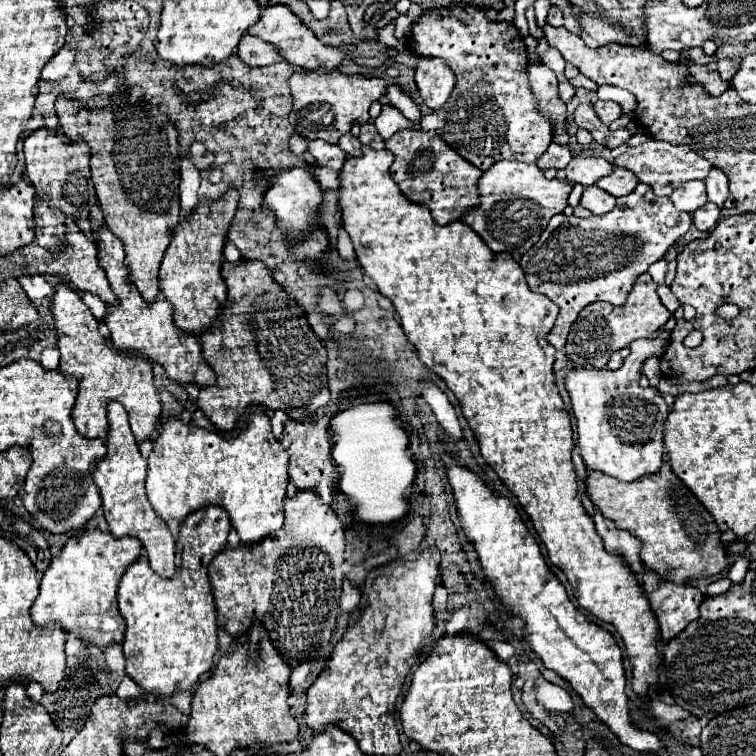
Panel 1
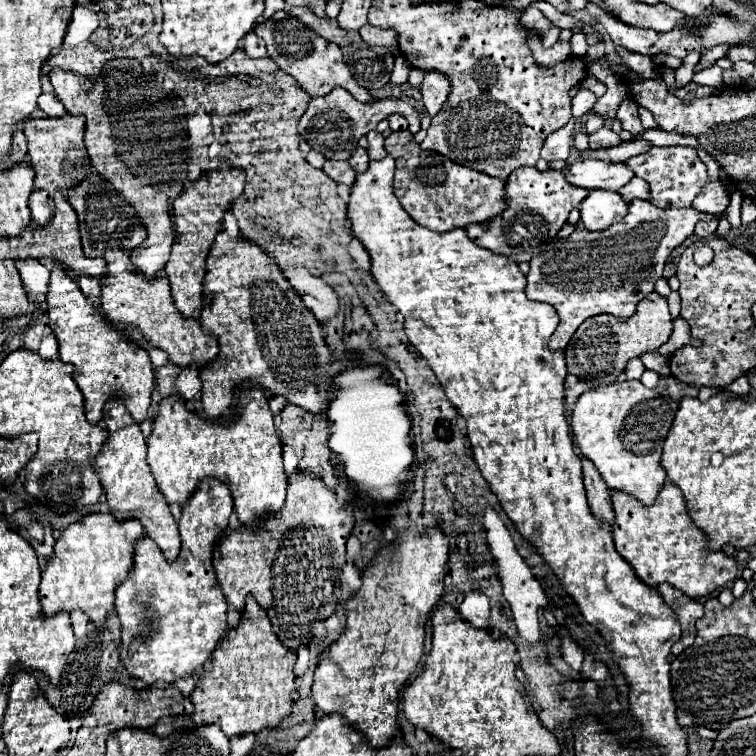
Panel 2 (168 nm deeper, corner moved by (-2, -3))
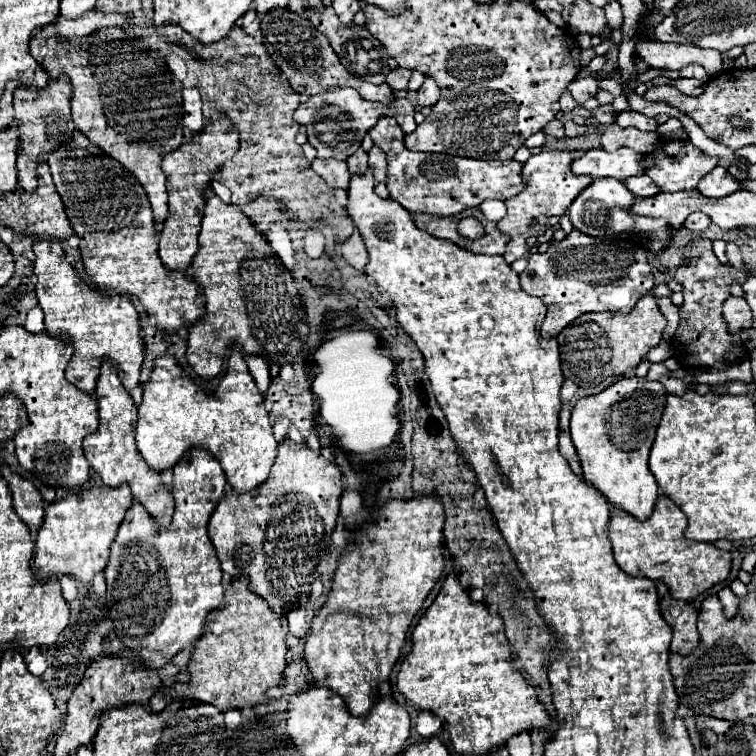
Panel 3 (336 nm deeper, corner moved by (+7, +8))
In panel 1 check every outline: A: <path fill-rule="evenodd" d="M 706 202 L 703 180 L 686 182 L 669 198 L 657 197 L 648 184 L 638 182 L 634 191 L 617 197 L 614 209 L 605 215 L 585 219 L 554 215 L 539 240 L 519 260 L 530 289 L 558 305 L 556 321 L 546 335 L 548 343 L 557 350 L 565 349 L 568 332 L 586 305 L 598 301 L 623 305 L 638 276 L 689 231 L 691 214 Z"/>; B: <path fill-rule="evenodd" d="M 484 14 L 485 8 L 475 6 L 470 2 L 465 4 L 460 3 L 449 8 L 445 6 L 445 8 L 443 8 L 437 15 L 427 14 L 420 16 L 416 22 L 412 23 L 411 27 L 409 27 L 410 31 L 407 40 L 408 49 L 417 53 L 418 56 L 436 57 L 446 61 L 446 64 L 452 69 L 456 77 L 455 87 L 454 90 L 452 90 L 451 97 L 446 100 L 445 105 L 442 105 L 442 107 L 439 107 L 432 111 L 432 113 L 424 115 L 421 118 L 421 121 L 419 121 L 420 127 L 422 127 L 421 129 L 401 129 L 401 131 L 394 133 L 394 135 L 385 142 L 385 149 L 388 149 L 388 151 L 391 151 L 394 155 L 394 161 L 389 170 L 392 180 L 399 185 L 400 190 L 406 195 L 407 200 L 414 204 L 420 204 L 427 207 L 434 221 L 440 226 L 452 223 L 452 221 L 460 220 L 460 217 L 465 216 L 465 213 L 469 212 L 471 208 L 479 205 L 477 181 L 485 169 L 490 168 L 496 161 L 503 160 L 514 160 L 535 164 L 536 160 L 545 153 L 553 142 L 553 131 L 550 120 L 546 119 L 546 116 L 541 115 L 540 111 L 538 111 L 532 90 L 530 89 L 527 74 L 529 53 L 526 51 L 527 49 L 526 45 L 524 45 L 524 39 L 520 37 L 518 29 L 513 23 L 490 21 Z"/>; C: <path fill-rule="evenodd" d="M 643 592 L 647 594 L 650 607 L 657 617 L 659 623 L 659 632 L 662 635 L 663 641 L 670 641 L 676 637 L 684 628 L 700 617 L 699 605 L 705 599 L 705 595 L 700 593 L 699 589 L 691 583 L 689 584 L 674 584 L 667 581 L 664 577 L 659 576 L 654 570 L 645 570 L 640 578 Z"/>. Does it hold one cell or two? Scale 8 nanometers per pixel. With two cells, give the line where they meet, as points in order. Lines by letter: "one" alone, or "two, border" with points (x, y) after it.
A: two, border (669, 197), (669, 200), (679, 210), (690, 214)
B: two, border (421, 130), (429, 130), (436, 133), (451, 148), (482, 171)
C: one

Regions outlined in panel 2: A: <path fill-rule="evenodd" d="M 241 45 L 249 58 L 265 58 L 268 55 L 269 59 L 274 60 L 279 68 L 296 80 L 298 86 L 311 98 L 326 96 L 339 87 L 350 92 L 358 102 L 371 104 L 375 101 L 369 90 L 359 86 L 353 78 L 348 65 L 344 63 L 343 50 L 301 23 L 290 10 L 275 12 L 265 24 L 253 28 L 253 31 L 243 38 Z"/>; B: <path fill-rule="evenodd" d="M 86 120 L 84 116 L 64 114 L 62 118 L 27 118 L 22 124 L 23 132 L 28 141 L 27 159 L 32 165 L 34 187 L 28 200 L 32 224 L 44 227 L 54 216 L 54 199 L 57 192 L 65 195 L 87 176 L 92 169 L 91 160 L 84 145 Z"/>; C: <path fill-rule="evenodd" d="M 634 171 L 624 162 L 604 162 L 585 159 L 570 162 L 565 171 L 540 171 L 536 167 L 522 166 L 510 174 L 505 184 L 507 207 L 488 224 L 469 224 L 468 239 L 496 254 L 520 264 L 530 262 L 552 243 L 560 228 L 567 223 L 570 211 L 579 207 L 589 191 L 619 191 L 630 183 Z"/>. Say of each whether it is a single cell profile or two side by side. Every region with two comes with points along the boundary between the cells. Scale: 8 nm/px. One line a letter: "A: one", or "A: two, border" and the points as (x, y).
A: two, border (253, 30), (264, 42), (267, 54)
B: one
C: two, border (565, 171), (565, 178), (570, 183), (583, 187), (588, 191)

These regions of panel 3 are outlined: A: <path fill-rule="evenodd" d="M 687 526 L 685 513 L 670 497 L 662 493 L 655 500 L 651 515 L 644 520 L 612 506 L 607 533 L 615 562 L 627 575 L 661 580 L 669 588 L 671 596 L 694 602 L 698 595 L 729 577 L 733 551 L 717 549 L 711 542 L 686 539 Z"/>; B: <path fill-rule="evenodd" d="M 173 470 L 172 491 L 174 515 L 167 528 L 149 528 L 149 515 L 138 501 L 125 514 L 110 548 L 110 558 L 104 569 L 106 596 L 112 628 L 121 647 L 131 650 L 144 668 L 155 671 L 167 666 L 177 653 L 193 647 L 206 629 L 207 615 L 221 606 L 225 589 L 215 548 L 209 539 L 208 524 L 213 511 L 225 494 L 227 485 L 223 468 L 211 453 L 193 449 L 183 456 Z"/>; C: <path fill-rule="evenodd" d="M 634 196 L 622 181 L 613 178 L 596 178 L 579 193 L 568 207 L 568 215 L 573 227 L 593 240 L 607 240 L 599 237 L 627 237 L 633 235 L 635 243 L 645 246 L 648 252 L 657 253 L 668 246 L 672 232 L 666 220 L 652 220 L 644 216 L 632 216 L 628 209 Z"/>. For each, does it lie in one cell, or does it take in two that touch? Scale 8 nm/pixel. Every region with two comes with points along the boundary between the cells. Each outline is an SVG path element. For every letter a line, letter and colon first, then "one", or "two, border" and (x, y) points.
A: one
B: one
C: one

